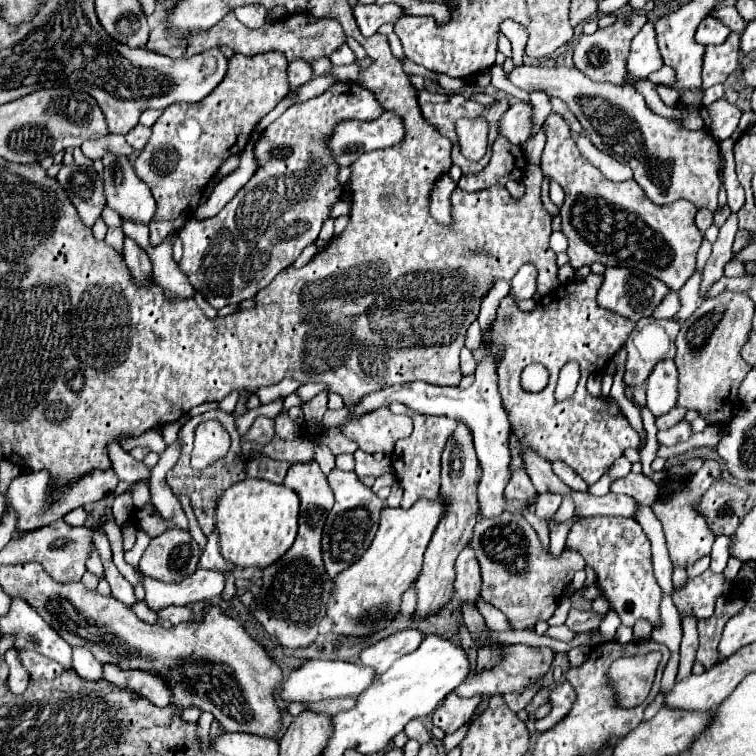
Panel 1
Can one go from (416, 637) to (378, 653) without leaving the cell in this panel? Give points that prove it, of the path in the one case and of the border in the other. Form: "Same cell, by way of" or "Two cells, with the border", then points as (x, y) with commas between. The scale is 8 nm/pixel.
Same cell, by way of (398, 644)

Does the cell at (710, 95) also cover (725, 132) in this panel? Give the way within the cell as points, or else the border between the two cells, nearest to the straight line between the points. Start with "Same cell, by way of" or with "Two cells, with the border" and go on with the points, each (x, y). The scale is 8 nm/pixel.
Two cells, with the border (706, 107), (710, 106), (711, 104), (714, 104), (717, 100), (724, 98)

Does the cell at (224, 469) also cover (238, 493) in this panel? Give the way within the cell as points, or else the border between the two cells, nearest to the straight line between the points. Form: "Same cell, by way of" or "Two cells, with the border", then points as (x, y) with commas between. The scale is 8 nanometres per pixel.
Two cells, with the border (215, 530), (216, 507), (220, 495), (223, 495), (223, 492), (226, 492), (227, 488), (230, 488), (233, 484), (243, 481), (246, 477)

